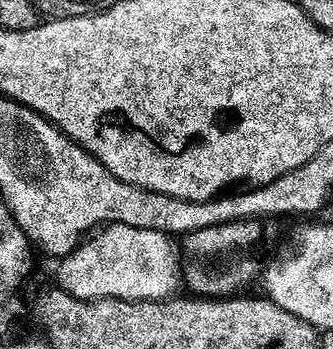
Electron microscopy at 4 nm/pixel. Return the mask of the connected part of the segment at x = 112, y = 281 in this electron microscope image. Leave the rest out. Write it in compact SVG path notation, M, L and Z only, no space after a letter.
M110 224L96 238L90 239L88 242L82 243L76 252L72 252L70 256L64 257L60 261L61 269L58 270L57 276L61 279L60 287L64 291L69 292L75 298L80 300L167 300L178 295L177 292L183 288L183 256L172 239L166 236L164 232L156 232L155 230L139 230L131 226L123 226L122 224Z

